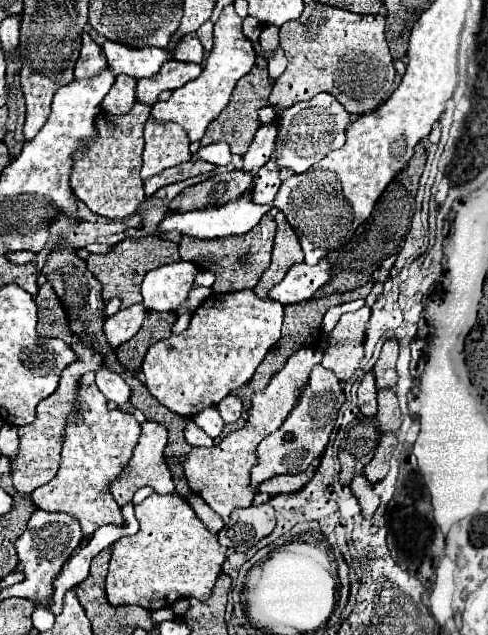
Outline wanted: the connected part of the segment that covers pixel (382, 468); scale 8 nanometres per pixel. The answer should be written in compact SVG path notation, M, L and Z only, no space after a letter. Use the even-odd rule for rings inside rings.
M384 433L382 439L380 439L380 443L378 443L378 449L376 449L372 461L364 467L364 477L366 477L366 481L370 485L374 485L374 483L378 483L378 481L382 481L386 477L386 473L388 473L388 461L392 457L394 447L396 447L394 433Z

